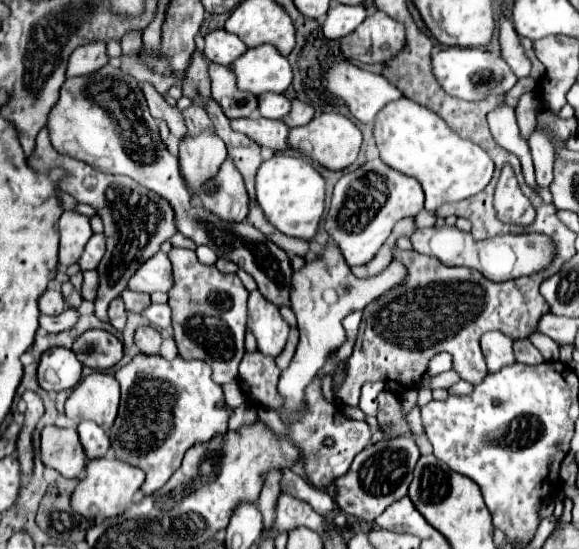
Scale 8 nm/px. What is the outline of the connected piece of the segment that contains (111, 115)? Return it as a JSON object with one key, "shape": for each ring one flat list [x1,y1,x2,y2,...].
{"shape":[[104,65,90,75,66,79,60,89,60,99,48,115,46,127,52,145,60,153,86,161,102,173,128,175,162,195,174,207,176,227,184,237,192,239,196,245,210,245,220,259,228,259,250,273,258,291,276,307,282,307,284,303,290,305,292,267,288,255,248,221,228,223,192,203,192,195,180,175,178,159,172,157,162,143,156,119,150,115,140,83,134,77,124,75,112,65]]}

